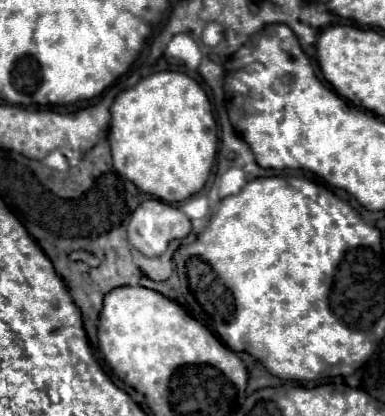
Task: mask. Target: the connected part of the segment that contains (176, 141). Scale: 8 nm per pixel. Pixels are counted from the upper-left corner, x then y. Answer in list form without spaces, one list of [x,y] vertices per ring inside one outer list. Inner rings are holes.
[[[175,71],[153,73],[113,101],[109,145],[119,175],[165,203],[183,201],[201,191],[211,175],[217,151],[217,125],[211,103],[201,85],[189,75]]]

